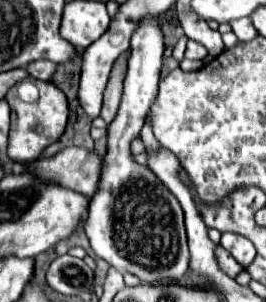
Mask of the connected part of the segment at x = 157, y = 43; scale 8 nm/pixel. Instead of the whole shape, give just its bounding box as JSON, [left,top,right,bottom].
[84,16,188,286]

